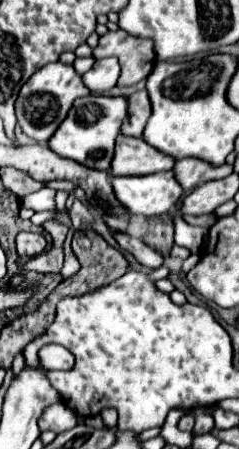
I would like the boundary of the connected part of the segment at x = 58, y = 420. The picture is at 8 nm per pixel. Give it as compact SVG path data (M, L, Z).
M59 401L55 405L49 405L38 420L41 431L51 429L55 433L67 431L67 429L71 429L75 425L77 425L77 415L75 415L75 411L71 413L71 409L67 405L63 405L63 401Z

